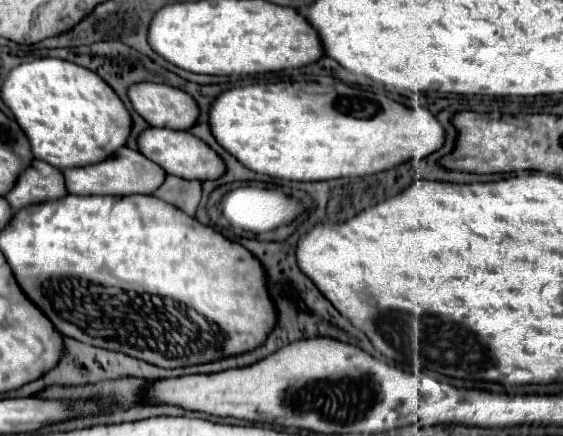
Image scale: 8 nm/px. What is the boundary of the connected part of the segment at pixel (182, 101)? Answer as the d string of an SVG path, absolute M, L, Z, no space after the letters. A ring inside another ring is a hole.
M139 83L129 87L129 99L135 111L151 127L167 127L177 131L189 131L197 117L197 101L181 89L157 83Z

